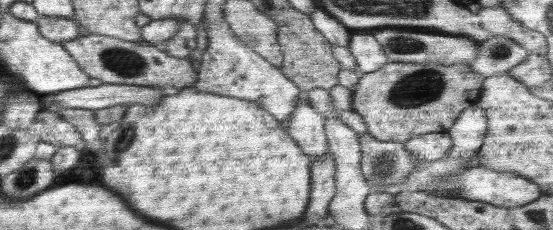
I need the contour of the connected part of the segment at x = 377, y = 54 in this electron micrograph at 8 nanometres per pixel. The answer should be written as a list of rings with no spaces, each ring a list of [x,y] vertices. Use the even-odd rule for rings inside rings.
[[[354,31],[347,47],[354,55],[360,75],[382,68],[389,60],[372,31]]]

